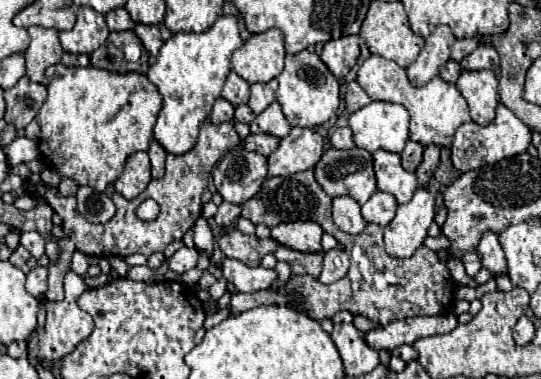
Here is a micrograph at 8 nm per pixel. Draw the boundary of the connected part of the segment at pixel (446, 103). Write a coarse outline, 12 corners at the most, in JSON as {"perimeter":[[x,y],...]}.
{"perimeter":[[372,54],[356,82],[372,100],[402,104],[410,140],[450,148],[472,120],[454,84],[408,82],[404,68]]}

